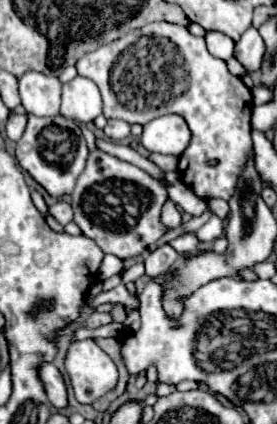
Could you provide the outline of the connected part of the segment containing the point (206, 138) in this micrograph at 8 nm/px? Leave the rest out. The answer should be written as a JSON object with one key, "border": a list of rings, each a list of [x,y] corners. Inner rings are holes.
{"border":[[[149,23],[143,29],[131,31],[121,39],[101,45],[77,61],[77,73],[97,83],[103,97],[103,115],[107,119],[123,119],[129,125],[145,125],[151,119],[167,113],[181,115],[191,131],[191,143],[179,157],[181,181],[199,199],[225,199],[233,197],[237,183],[243,175],[251,151],[251,91],[245,83],[231,75],[225,61],[213,57],[203,37],[193,37],[185,27],[173,23]],[[209,161],[217,161],[215,167]]]}

